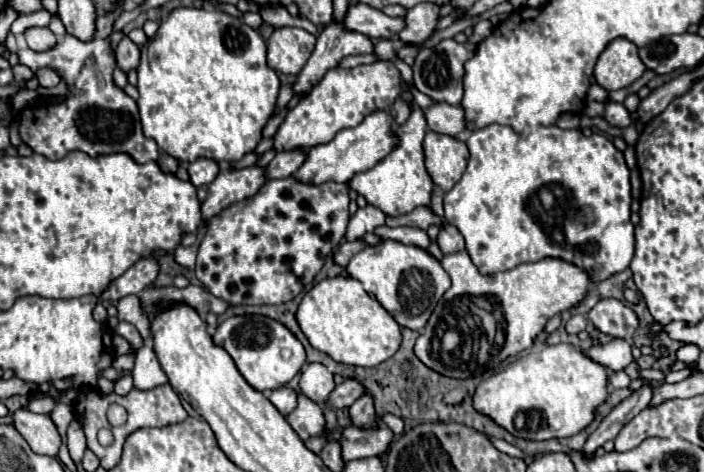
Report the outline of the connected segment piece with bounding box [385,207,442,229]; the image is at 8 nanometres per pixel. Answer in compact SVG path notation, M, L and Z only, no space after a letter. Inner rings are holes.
M418 207L408 215L402 215L402 217L388 216L385 220L385 225L388 227L410 226L418 227L418 229L428 229L432 223L442 223L442 221L432 213L430 207Z

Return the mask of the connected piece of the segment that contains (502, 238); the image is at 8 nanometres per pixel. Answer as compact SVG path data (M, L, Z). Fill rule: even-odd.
M494 123L490 127L472 131L466 145L470 149L468 167L452 191L444 195L444 219L458 227L458 231L464 235L466 251L480 273L498 273L520 263L558 257L586 269L590 279L600 283L630 265L634 255L634 225L630 221L630 171L622 151L618 151L606 135L594 133L584 137L578 129L568 131L556 125L538 127L530 133L516 133L512 127ZM546 185L560 185L564 189L562 199L558 199L558 205L554 207L552 225L562 233L560 243L554 241L552 233L538 225L530 213L532 195Z

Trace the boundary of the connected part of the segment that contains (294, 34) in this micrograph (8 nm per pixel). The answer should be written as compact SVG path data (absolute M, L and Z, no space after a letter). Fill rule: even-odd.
M298 27L274 29L268 39L268 65L284 75L298 75L310 53L314 51L316 37Z

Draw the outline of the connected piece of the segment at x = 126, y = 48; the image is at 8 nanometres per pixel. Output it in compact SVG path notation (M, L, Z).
M124 37L116 47L116 65L124 73L128 73L138 67L138 61L140 61L140 49L128 37Z

